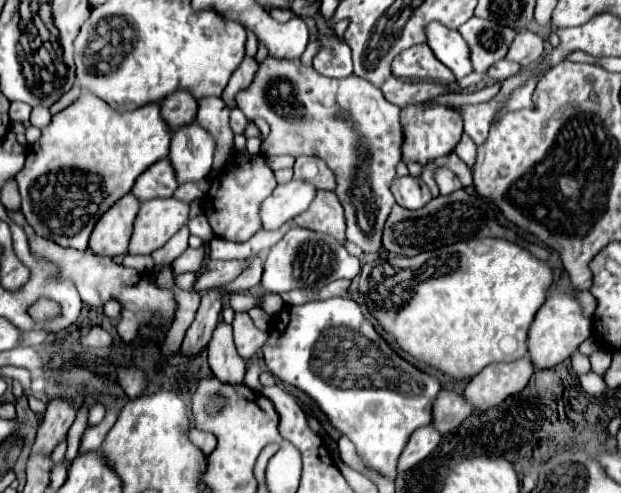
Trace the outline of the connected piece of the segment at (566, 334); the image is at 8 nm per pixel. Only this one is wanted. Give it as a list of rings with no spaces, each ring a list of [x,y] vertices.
[[[552,291],[546,297],[544,305],[538,309],[534,323],[530,327],[530,333],[528,333],[530,353],[528,353],[528,357],[532,359],[536,369],[554,367],[554,365],[562,363],[564,359],[568,359],[580,347],[580,343],[584,343],[590,335],[592,335],[592,323],[584,317],[580,301],[570,293]]]

